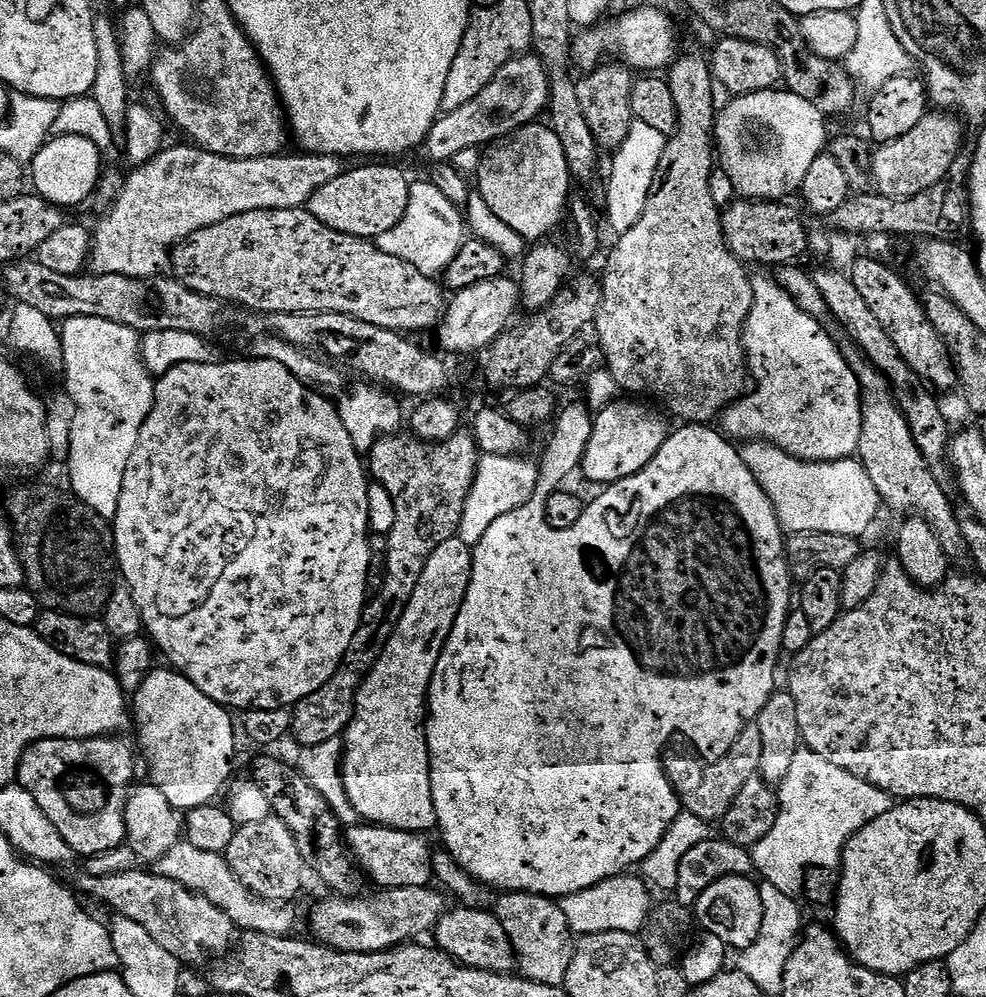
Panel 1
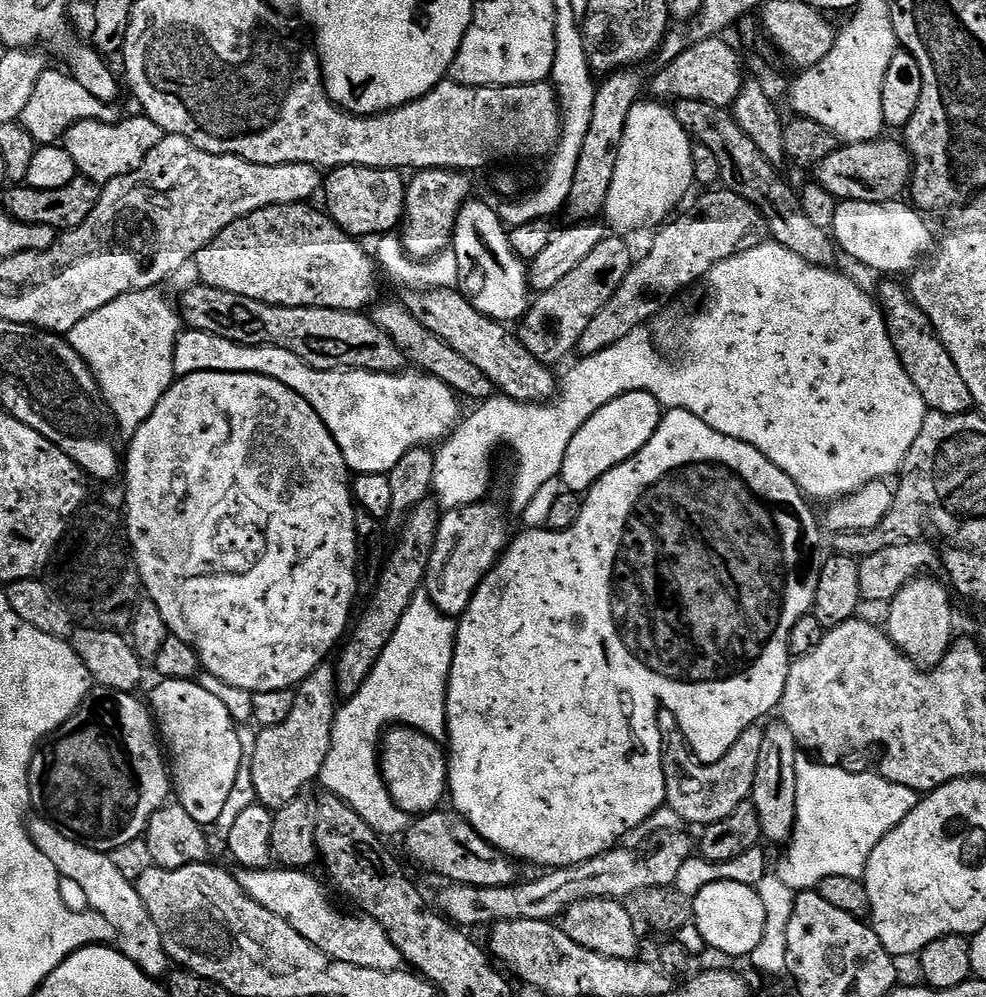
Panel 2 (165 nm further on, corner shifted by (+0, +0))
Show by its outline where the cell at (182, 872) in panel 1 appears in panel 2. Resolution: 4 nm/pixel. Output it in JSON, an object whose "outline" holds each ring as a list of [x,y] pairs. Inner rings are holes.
{"outline":[[[269,866],[256,871],[241,871],[238,879],[242,890],[248,892],[260,906],[266,906],[270,914],[278,914],[278,918],[288,920],[290,926],[306,938],[322,954],[334,958],[338,962],[350,962],[354,966],[366,966],[366,970],[382,970],[383,972],[401,971],[404,955],[390,942],[388,932],[373,916],[355,914],[347,916],[332,905],[324,888],[311,876],[311,871],[297,870],[281,866]]]}

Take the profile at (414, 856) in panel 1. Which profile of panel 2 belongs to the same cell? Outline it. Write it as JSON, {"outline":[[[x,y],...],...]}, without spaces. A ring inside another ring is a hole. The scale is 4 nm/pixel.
{"outline":[[[444,811],[425,812],[423,816],[413,819],[402,837],[409,858],[418,867],[425,868],[428,872],[437,872],[438,875],[445,876],[445,881],[453,884],[506,888],[517,883],[517,865],[509,857],[490,846],[490,842],[486,842],[486,838],[482,838],[482,834],[459,812]]]}

